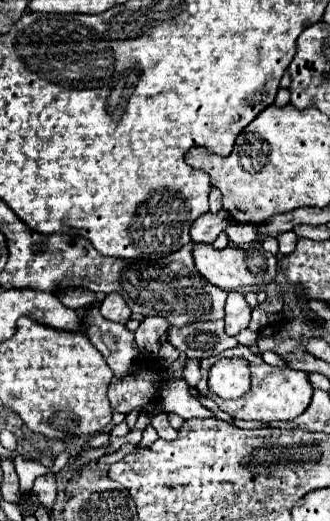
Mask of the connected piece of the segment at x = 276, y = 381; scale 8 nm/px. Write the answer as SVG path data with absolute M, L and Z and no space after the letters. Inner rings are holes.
M238 345L238 347L224 351L222 357L244 357L250 363L250 369L252 369L252 387L246 393L246 397L242 397L238 401L224 401L224 399L220 399L220 397L210 392L208 385L204 383L204 379L208 377L208 367L212 365L212 357L204 359L200 363L200 367L202 367L202 381L196 385L196 389L202 395L206 395L206 397L212 399L222 411L226 411L234 419L246 419L246 421L292 421L298 415L302 415L302 411L306 411L306 407L310 405L314 389L312 389L312 385L308 381L308 373L294 371L290 367L272 367L272 365L264 363L260 355L252 353L244 345Z

